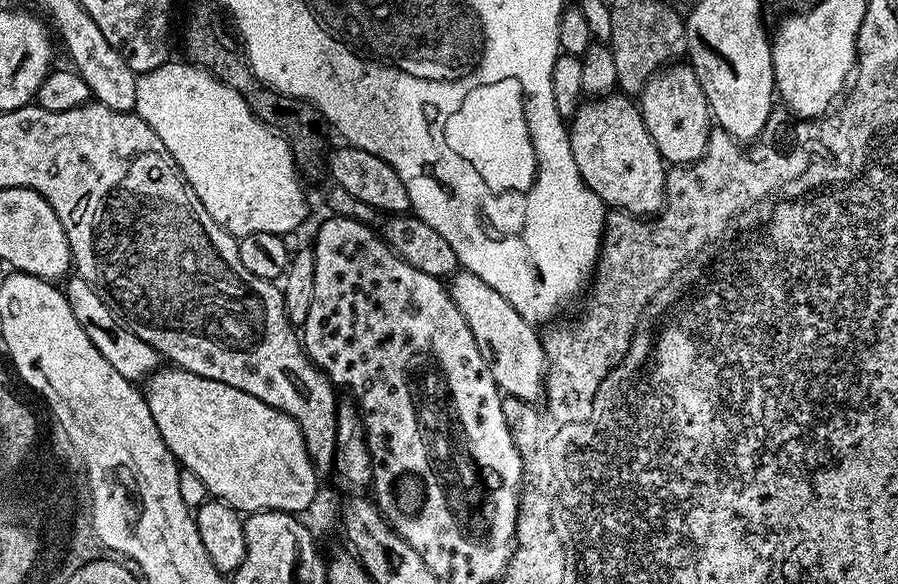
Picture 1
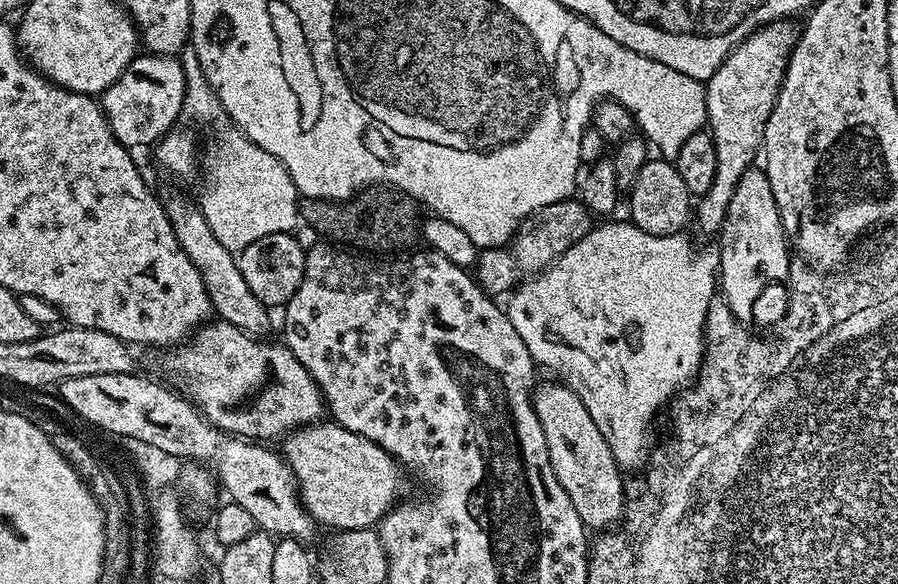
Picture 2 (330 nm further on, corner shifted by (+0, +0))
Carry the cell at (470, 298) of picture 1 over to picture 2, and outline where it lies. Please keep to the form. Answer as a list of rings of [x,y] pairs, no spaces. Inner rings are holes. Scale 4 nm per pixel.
[[[537,383],[532,393],[532,405],[538,414],[538,422],[542,422],[542,434],[546,434],[550,466],[562,490],[570,494],[570,502],[574,502],[574,510],[578,510],[578,518],[582,518],[585,529],[611,529],[623,517],[626,507],[620,463],[614,458],[610,446],[606,446],[602,430],[594,426],[590,410],[582,406],[582,398],[571,392],[567,384],[555,383]]]

